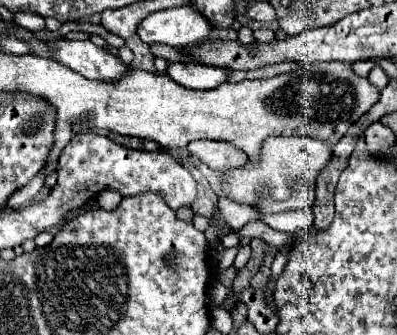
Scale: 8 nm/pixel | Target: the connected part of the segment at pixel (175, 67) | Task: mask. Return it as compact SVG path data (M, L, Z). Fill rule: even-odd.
M172 62L168 64L166 76L170 76L176 84L184 88L194 88L194 90L212 90L226 82L226 72L218 66L206 66L198 62Z

